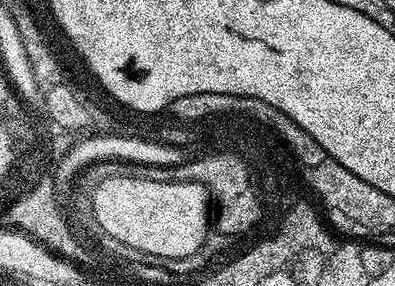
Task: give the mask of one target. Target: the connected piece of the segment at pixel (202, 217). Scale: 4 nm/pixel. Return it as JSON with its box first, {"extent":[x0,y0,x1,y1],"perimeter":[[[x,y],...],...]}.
{"extent":[92,177,211,263],"perimeter":[[[108,177],[92,194],[93,217],[107,231],[109,239],[149,257],[166,257],[172,263],[199,252],[211,232],[211,198],[199,183],[159,183],[151,179]]]}

